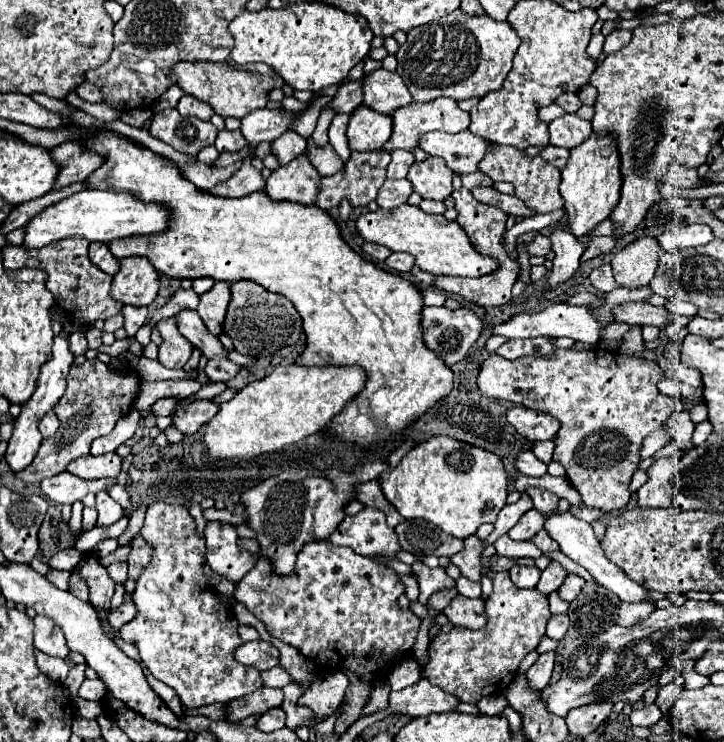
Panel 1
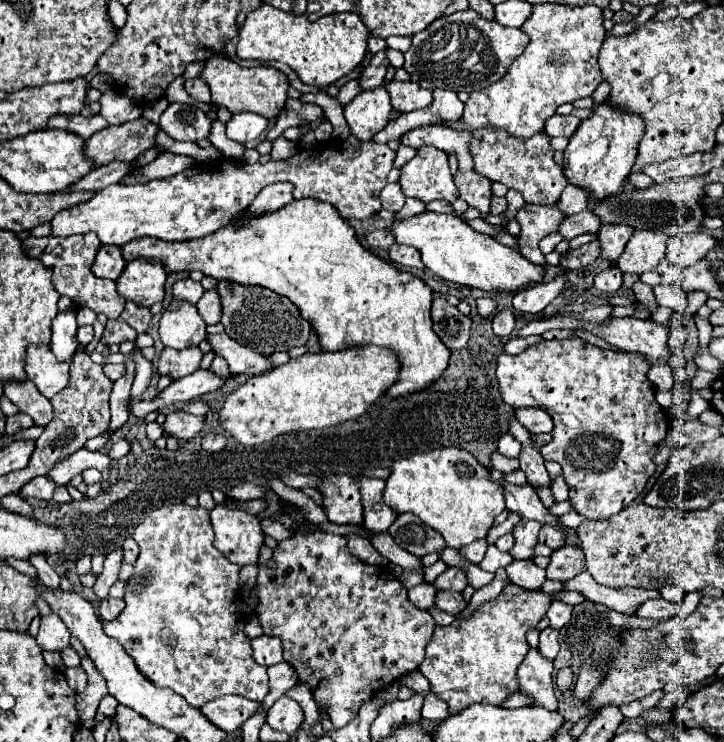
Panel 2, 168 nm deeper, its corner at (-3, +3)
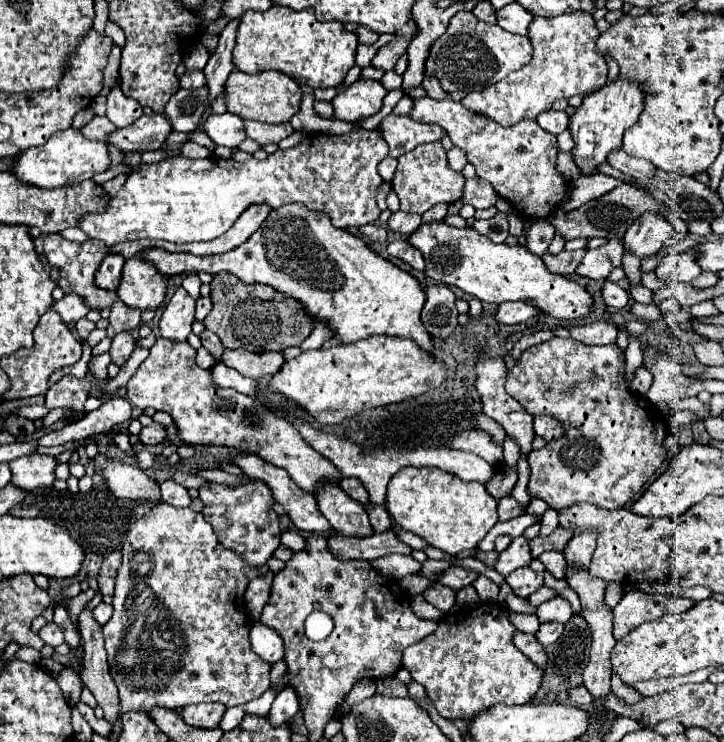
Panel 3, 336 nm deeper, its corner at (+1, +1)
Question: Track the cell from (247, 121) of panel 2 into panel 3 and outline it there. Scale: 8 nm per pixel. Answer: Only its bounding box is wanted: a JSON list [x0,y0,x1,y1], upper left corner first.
[202,113,244,149]

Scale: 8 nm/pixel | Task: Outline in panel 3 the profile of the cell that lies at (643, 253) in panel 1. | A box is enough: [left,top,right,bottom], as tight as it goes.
[624,213,672,259]

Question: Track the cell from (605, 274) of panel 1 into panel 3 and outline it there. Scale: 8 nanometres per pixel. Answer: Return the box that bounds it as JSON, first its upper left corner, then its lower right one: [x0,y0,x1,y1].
[602,281,628,309]

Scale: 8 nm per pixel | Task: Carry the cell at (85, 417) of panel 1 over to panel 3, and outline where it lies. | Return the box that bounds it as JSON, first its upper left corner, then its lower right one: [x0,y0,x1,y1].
[46,377,92,415]

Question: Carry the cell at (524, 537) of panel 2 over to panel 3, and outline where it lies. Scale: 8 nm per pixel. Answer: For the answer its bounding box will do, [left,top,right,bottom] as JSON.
[494,537,532,577]

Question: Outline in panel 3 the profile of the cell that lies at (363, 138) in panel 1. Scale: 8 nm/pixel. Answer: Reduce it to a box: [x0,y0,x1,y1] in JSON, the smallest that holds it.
[332,79,388,123]

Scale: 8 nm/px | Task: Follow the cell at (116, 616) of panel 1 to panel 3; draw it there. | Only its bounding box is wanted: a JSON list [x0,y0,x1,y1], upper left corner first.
[94,603,112,625]

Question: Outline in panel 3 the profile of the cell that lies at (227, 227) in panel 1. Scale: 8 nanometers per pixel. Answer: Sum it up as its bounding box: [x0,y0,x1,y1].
[142,203,432,353]

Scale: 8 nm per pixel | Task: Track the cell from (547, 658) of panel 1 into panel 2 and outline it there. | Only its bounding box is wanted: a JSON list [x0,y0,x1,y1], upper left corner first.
[540,627,560,661]

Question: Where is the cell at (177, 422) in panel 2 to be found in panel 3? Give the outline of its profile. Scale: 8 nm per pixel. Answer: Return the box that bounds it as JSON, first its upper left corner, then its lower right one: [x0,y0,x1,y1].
[138,423,166,445]

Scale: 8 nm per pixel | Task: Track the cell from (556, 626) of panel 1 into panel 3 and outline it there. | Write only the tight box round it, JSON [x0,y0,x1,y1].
[536,597,572,623]

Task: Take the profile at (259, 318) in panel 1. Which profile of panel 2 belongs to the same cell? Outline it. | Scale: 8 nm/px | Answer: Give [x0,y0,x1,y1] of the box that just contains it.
[216,281,310,355]

